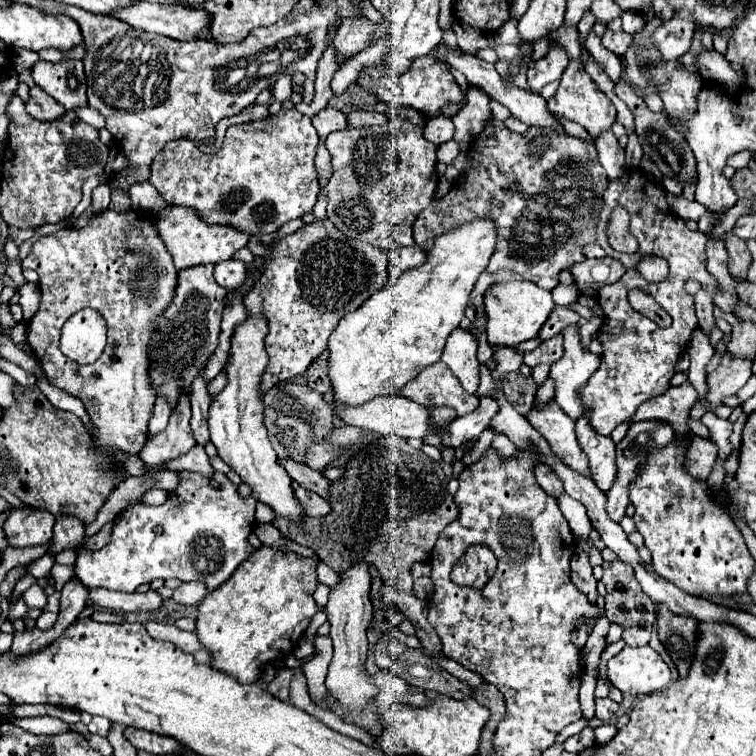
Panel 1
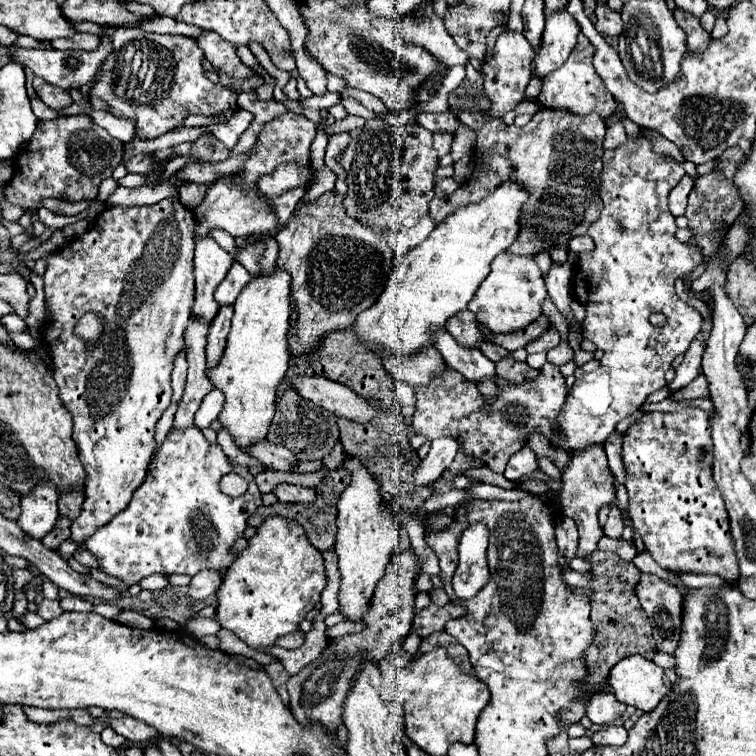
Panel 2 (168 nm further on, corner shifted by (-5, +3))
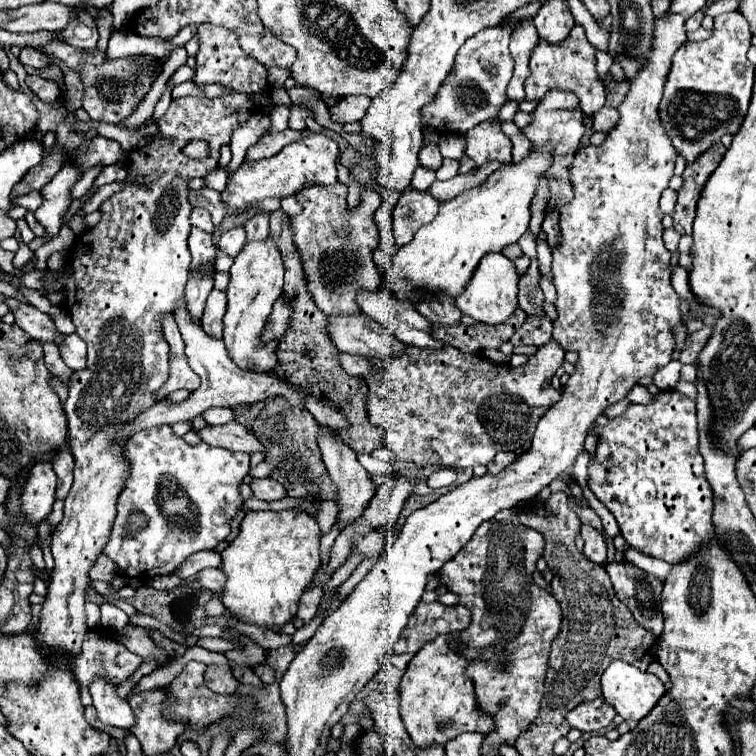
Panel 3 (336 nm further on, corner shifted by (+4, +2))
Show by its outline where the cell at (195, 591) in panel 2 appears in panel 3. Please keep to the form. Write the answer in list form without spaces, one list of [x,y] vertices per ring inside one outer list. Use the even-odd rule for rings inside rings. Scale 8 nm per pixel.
[[[215,567],[215,569],[203,569],[197,573],[197,581],[201,583],[203,589],[209,589],[213,593],[219,593],[227,581],[225,573],[221,571],[221,567]]]

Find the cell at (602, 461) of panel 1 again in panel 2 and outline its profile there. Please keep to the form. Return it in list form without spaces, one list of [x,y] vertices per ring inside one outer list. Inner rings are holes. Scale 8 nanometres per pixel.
[[[590,444],[588,448],[582,448],[580,452],[572,452],[570,466],[562,472],[562,490],[558,492],[558,496],[560,496],[562,512],[578,524],[580,544],[578,544],[576,556],[588,558],[598,548],[598,540],[604,536],[598,524],[598,510],[616,500],[614,474],[608,466],[604,444]]]

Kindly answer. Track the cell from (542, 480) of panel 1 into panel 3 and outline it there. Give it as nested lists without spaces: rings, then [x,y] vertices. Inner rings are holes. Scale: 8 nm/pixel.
[[[507,451],[507,453],[497,453],[497,455],[495,455],[495,461],[491,461],[491,465],[487,465],[487,469],[489,469],[489,473],[499,473],[499,471],[503,471],[511,461],[515,461],[515,453],[511,453],[511,451]]]

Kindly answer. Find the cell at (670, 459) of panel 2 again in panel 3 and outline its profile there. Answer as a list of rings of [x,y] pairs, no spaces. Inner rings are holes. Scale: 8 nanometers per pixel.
[[[659,391],[647,405],[629,405],[599,433],[595,455],[589,461],[589,489],[613,513],[621,535],[633,549],[671,565],[693,555],[713,535],[713,491],[705,479],[699,455],[695,401],[679,391]]]

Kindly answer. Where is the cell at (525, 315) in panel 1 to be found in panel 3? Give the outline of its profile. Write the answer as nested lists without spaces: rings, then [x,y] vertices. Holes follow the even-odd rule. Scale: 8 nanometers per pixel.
[[[489,253],[487,257],[483,257],[483,261],[479,261],[479,269],[475,269],[475,275],[471,277],[471,285],[467,285],[467,293],[461,293],[455,299],[455,305],[479,323],[487,323],[487,325],[505,323],[509,315],[517,309],[517,283],[519,283],[519,275],[515,271],[513,261],[509,261],[501,253]]]

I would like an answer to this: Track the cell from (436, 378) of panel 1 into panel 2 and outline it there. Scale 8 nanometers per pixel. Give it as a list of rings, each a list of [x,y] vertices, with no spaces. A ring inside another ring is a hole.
[[[434,346],[422,348],[414,358],[386,356],[382,364],[392,374],[392,378],[400,378],[412,388],[428,386],[434,376],[440,376],[448,370],[448,364],[444,364],[444,358],[440,352],[436,352]]]

